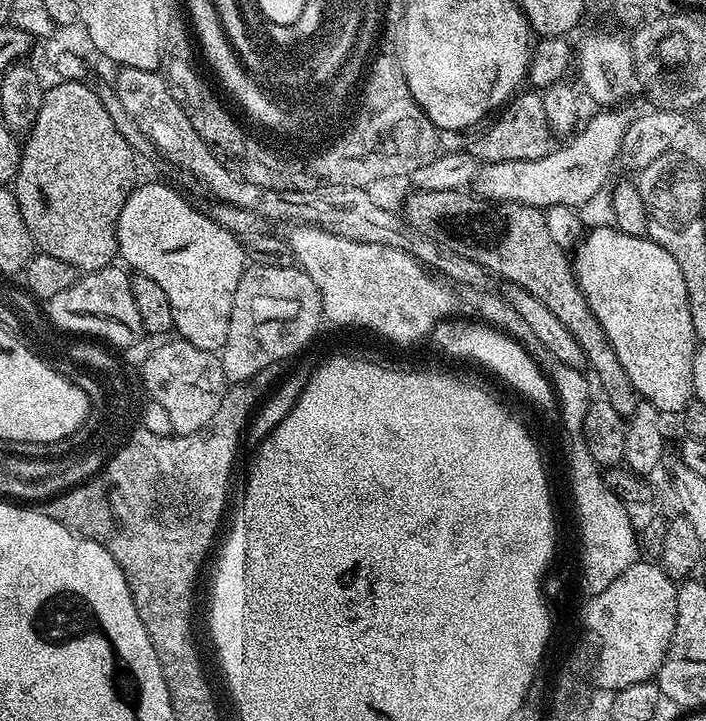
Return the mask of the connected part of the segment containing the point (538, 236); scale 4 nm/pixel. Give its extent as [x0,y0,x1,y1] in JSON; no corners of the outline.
[402,190,638,418]

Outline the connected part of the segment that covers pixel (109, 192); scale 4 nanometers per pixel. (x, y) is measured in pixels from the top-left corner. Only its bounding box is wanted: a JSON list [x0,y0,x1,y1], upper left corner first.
[14,80,137,273]

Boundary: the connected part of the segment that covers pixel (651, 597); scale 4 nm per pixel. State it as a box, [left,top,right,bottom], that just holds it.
[588,563,677,693]

